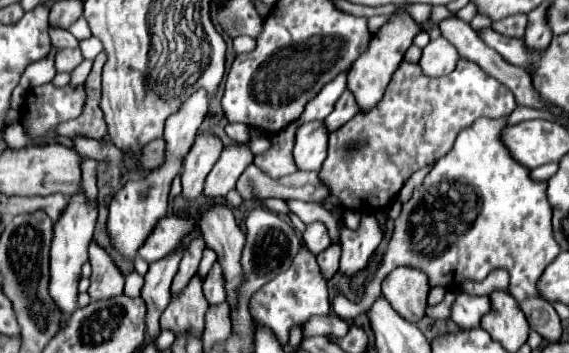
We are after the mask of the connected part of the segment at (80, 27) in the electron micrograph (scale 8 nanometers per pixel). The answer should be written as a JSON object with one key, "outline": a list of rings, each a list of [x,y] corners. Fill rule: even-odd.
{"outline":[[[81,16],[73,26],[71,26],[71,34],[77,36],[79,40],[85,40],[85,38],[91,38],[91,32],[89,32],[89,26],[85,22],[85,18]]]}

